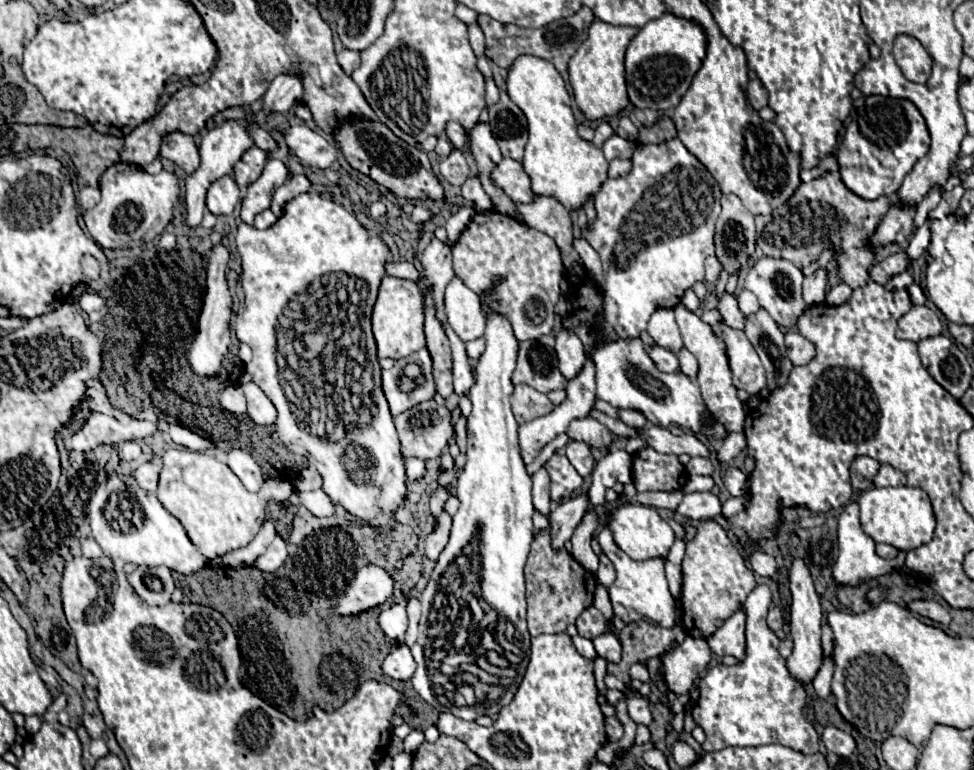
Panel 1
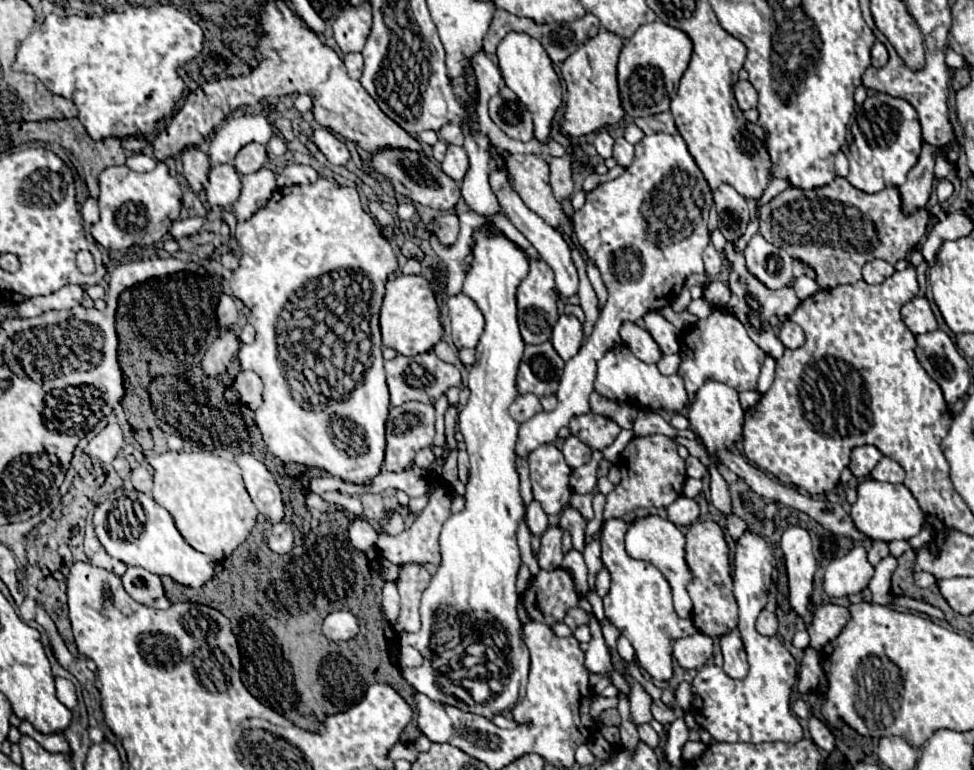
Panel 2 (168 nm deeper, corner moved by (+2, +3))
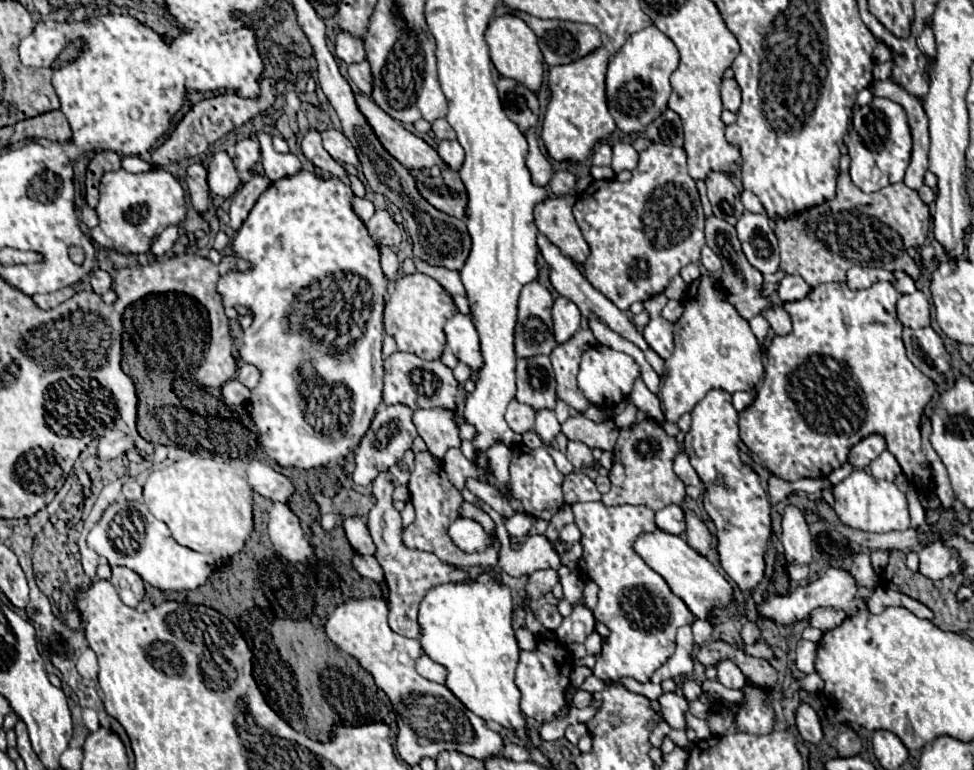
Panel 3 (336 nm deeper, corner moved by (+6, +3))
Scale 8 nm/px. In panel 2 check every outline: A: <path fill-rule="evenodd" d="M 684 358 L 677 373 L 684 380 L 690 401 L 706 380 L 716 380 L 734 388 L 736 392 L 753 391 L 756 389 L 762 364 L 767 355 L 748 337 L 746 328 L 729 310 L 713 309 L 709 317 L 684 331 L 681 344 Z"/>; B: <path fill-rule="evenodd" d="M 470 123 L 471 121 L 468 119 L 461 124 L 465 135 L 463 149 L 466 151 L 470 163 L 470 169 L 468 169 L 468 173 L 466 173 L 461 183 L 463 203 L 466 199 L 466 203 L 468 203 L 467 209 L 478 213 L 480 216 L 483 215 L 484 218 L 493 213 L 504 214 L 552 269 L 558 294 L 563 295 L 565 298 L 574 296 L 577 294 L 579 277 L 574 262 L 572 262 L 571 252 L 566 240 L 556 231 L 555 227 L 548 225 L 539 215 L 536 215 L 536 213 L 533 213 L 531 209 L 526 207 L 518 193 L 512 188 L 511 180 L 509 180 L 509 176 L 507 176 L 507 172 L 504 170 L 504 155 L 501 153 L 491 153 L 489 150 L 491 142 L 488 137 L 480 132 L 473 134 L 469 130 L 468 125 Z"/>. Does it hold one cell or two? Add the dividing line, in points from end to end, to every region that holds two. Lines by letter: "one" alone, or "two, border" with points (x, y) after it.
A: one
B: two, border (503, 169), (501, 167), (494, 167), (488, 174), (488, 183), (499, 205), (500, 212)

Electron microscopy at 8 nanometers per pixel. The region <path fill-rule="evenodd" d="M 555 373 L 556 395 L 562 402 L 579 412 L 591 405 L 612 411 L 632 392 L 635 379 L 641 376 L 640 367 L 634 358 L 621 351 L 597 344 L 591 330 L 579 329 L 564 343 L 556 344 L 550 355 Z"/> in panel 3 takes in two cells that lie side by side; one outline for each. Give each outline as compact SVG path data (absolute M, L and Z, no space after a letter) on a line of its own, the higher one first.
M581 328L568 341L556 344L549 355L555 373L557 398L579 412L591 406L577 385L581 356L585 349L595 344L596 338L591 330Z
M595 344L585 349L585 352L582 353L577 385L584 398L591 405L601 407L601 409L610 412L621 403L622 399L629 396L635 379L639 376L641 376L640 367L630 355L615 351L615 349L610 349L605 345Z

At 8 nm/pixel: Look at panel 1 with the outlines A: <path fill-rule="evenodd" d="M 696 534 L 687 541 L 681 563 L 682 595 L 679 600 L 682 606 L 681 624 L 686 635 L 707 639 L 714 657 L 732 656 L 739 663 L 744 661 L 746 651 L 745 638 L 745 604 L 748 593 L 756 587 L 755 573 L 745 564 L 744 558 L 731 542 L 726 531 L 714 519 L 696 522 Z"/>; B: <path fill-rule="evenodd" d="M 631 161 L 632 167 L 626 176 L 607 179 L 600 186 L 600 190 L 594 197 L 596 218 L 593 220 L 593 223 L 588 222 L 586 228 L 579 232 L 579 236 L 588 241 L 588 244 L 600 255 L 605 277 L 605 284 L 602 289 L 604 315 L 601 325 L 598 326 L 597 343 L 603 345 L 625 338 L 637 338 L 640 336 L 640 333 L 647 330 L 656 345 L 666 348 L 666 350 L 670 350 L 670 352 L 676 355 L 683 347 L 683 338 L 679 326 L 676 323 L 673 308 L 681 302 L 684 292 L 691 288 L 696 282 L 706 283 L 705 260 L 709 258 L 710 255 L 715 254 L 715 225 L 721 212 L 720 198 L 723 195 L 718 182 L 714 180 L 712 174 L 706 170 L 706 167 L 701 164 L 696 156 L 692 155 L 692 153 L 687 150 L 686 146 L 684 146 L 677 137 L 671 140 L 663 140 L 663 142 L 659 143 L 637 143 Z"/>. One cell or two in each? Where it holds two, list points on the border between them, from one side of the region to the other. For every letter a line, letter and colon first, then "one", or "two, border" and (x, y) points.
A: two, border (742, 609), (730, 615), (706, 638)
B: two, border (672, 309), (659, 307), (649, 317), (646, 324), (647, 329)

